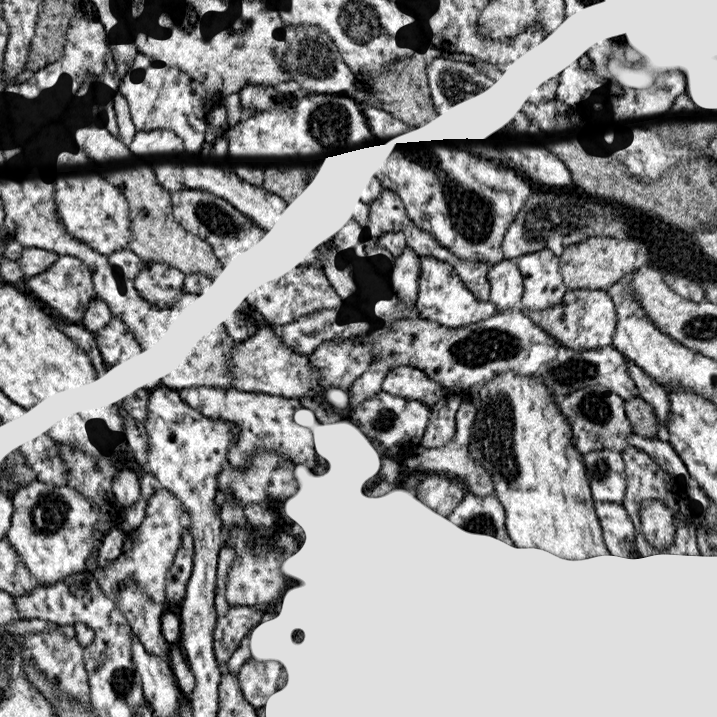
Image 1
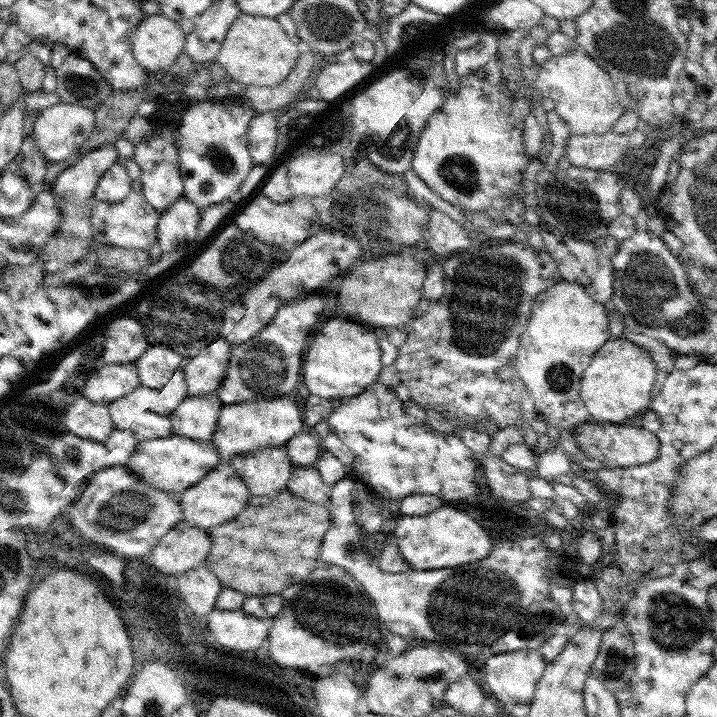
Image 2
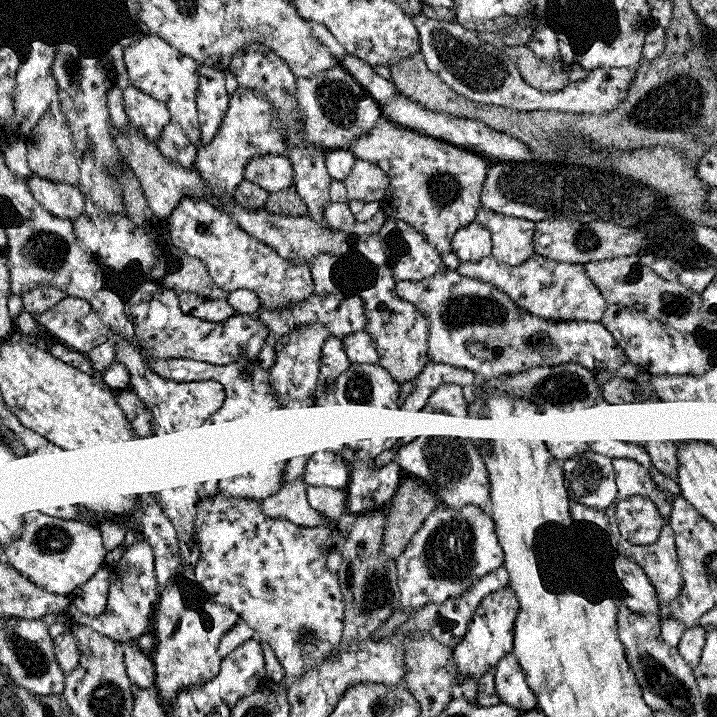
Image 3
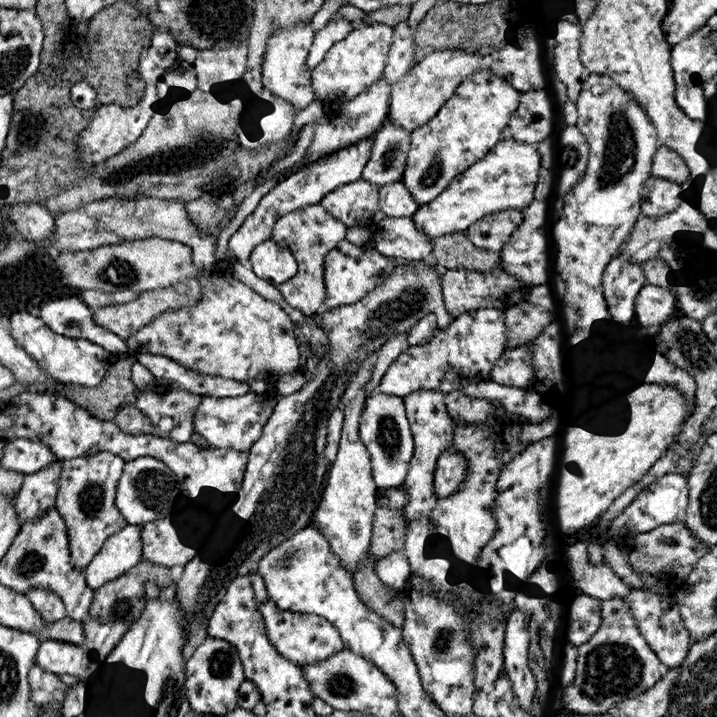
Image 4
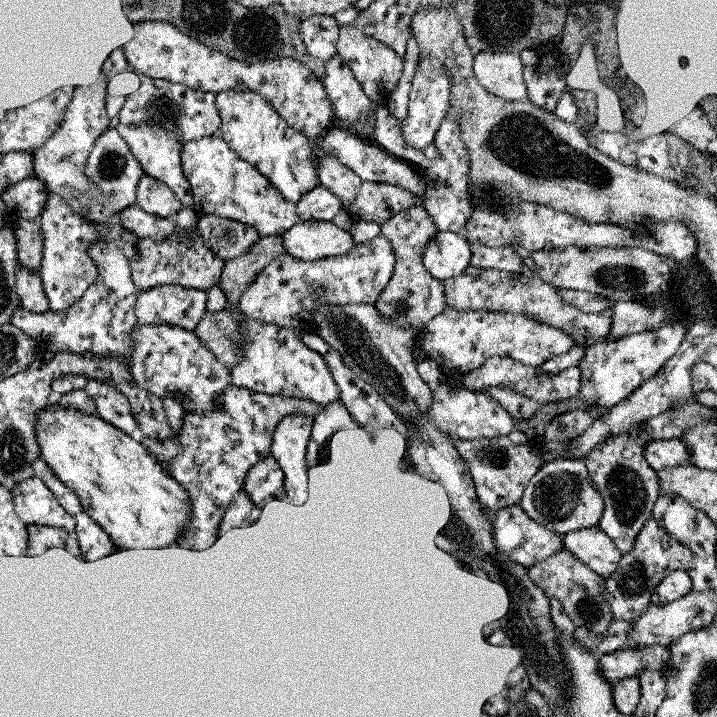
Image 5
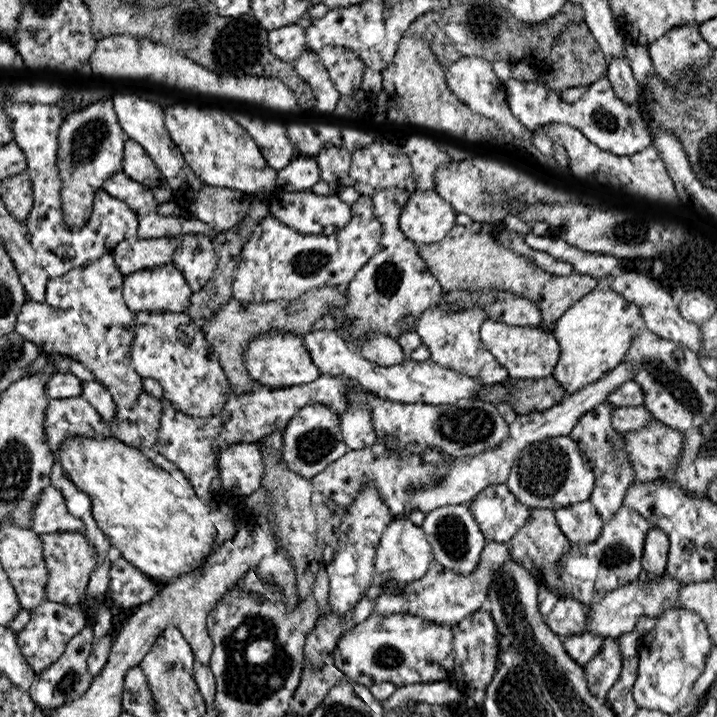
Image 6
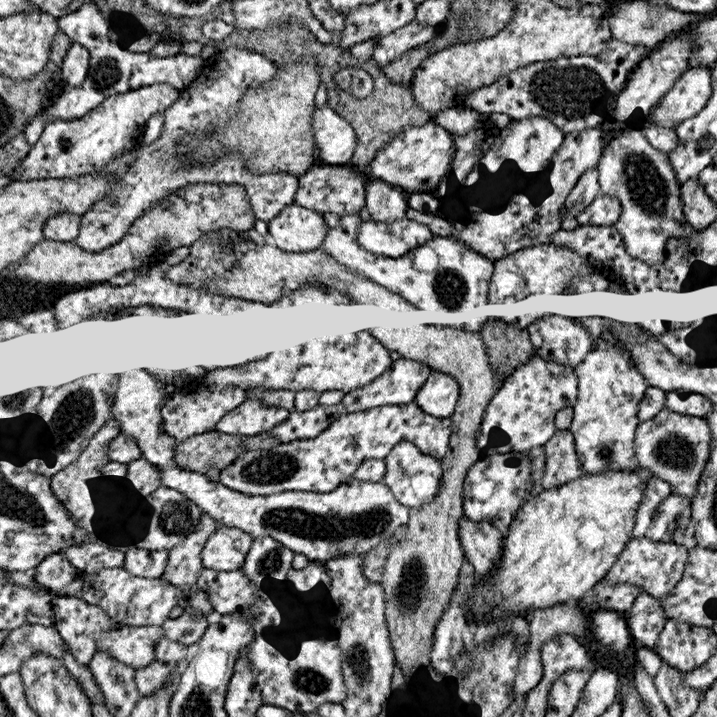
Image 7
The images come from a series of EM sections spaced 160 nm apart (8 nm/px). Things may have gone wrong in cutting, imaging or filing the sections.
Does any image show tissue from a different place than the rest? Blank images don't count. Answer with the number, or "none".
2

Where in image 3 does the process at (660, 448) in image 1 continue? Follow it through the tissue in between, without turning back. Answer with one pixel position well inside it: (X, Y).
(606, 444)

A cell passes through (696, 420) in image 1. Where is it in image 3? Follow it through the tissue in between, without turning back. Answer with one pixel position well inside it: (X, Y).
(706, 478)

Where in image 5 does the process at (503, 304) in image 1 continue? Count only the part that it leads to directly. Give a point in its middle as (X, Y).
(448, 255)

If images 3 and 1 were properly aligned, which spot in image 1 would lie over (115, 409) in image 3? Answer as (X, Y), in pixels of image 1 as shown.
(120, 416)

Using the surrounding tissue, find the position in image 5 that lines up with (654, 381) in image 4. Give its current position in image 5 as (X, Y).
(43, 381)

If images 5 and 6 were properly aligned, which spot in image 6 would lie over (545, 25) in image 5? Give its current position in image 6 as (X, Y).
(529, 33)

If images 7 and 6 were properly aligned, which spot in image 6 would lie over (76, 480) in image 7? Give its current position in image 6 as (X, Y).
(637, 428)

